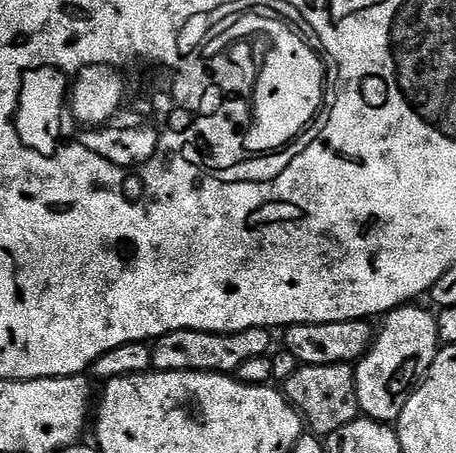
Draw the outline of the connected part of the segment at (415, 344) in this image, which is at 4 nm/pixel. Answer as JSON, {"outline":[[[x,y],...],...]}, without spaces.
{"outline":[[[403,306],[385,313],[370,351],[357,361],[358,407],[363,417],[383,422],[397,421],[408,398],[422,383],[427,370],[438,357],[438,318],[426,308]]]}

